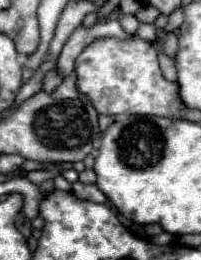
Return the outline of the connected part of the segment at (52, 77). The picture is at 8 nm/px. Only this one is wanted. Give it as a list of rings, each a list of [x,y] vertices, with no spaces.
[[[54,66],[50,72],[44,74],[44,80],[42,80],[42,90],[52,94],[60,84],[64,82],[64,76],[58,72],[58,66]]]

